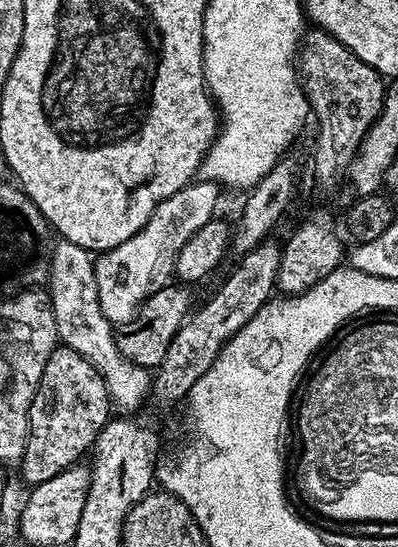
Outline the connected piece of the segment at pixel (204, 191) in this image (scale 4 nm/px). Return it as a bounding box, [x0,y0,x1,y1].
[95,179,219,326]

